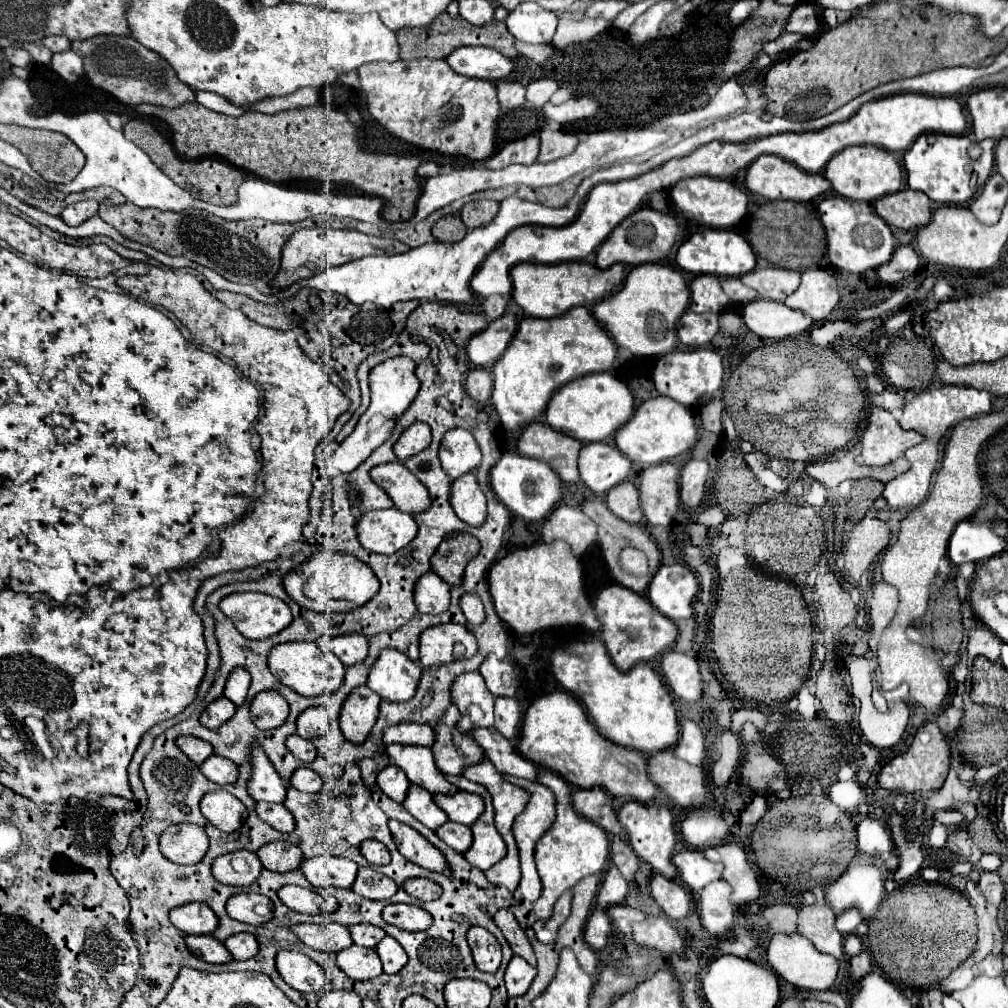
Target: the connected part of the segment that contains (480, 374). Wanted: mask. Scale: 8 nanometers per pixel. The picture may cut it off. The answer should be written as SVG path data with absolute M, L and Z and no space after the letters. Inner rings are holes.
M472 368L466 376L466 390L478 404L486 404L490 400L492 384L492 374L486 368Z

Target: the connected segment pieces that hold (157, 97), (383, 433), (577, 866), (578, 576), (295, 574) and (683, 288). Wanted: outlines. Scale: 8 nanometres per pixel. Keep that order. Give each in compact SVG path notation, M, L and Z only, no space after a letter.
M94 36L88 40L74 40L72 50L84 60L84 72L92 86L102 88L116 96L118 100L126 100L124 104L156 104L164 108L178 108L182 104L194 102L194 90L180 82L172 66L160 58L156 52L142 46L132 36Z
M394 356L376 364L370 370L368 384L370 384L370 394L372 394L372 402L368 410L360 416L354 432L332 454L332 464L342 472L350 472L356 466L360 466L372 454L372 450L378 448L390 436L396 418L400 418L402 412L412 404L420 388L420 382L414 374L414 360L408 356Z
M540 770L540 776L536 776L536 780L540 784L548 786L556 796L556 818L554 818L552 826L546 830L546 834L536 842L536 850L534 850L536 868L538 868L538 874L542 880L542 894L534 902L532 910L540 920L548 920L552 916L554 902L560 898L560 894L564 890L574 888L574 884L588 874L602 872L602 868L606 866L606 860L608 860L610 844L608 844L606 832L600 826L596 826L590 820L584 820L582 816L576 814L576 810L572 808L570 788L562 776L556 776L556 772L550 772L550 770Z
M542 542L504 556L488 570L488 588L500 620L516 634L532 634L542 628L566 624L586 626L594 632L600 628L594 608L582 588L582 568L564 542Z
M316 552L306 562L284 574L284 590L300 606L314 612L350 612L364 606L380 588L372 568L352 554L344 552Z
M640 264L626 276L624 286L608 300L594 304L592 312L618 348L626 348L634 356L664 356L676 346L676 322L688 302L690 290L678 270L662 264Z

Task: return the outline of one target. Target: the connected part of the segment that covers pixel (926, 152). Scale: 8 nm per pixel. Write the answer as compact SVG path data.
M922 134L904 156L904 166L908 172L908 186L912 190L924 192L930 200L940 204L964 204L968 202L978 186L986 182L994 164L994 140L982 140L980 156L970 156L970 146L974 142L968 136L946 136L946 134Z

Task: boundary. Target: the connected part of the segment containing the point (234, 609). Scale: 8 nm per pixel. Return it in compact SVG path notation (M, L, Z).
M234 592L220 600L218 606L238 632L252 640L268 638L292 622L286 602L260 592Z

